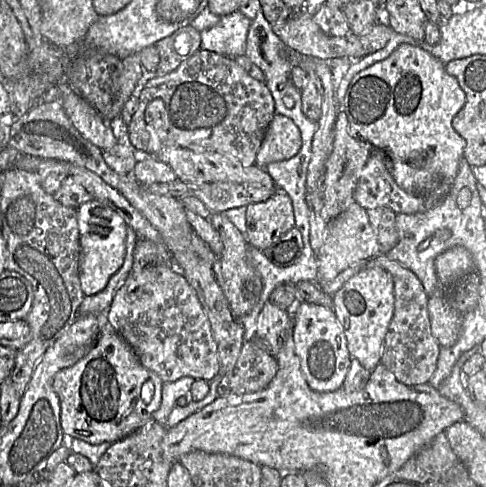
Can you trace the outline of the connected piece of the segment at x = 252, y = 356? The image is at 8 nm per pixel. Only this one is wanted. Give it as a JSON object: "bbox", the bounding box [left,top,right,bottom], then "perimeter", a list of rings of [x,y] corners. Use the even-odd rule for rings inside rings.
{"bbox":[218,340,278,395],"perimeter":[[[254,340],[244,341],[235,367],[224,375],[218,395],[249,394],[266,388],[278,370],[276,358],[259,347]]]}

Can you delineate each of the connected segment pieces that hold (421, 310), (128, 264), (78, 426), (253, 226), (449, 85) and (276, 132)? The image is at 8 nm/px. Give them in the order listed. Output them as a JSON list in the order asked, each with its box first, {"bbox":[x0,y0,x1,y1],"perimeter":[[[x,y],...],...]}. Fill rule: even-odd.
[{"bbox":[365,254,440,386],"perimeter":[[[378,254],[365,261],[370,267],[380,267],[393,280],[394,313],[382,346],[380,364],[391,371],[396,380],[407,386],[426,384],[436,370],[440,345],[431,332],[428,295],[417,276],[396,261]]]},{"bbox":[79,227,138,315],"perimeter":[[[128,227],[126,237],[126,254],[122,267],[110,278],[107,286],[102,291],[94,295],[85,295],[79,308],[79,315],[99,315],[108,310],[116,292],[125,283],[132,270],[137,239],[138,236],[136,232]]]},{"bbox":[53,322,164,445],"perimeter":[[[107,322],[102,325],[93,348],[70,367],[58,371],[53,379],[61,407],[63,432],[93,445],[113,443],[143,426],[160,407],[164,382],[154,372],[145,368],[130,345]]]},{"bbox":[246,190,295,251],"perimeter":[[[277,190],[269,199],[246,207],[246,237],[249,245],[260,251],[295,227],[290,197]]]},{"bbox":[338,43,466,198],"perimeter":[[[405,43],[395,49],[386,59],[356,74],[345,91],[338,105],[338,110],[346,114],[348,119],[348,132],[353,138],[366,141],[383,153],[383,160],[387,169],[400,188],[414,195],[442,198],[445,188],[452,184],[452,181],[457,175],[459,162],[463,157],[466,146],[465,140],[452,126],[453,118],[463,108],[465,102],[465,92],[461,89],[457,79],[446,72],[445,64],[442,61],[420,47]]]},{"bbox":[256,114,301,169],"perimeter":[[[275,114],[257,153],[256,165],[265,169],[269,163],[290,159],[301,145],[301,133],[293,120]]]}]

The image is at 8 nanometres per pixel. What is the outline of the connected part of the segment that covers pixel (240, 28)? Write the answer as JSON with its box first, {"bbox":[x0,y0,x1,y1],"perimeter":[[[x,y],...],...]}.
{"bbox":[200,11,251,58],"perimeter":[[[240,11],[220,17],[218,23],[200,32],[201,49],[230,58],[245,54],[251,20]]]}

